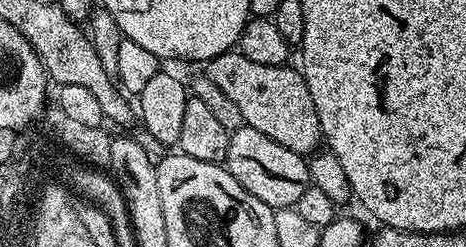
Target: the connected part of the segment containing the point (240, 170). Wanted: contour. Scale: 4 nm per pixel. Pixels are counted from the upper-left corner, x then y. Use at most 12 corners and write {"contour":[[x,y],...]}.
{"contour":[[245,125],[224,166],[252,197],[294,207],[310,164]]}

